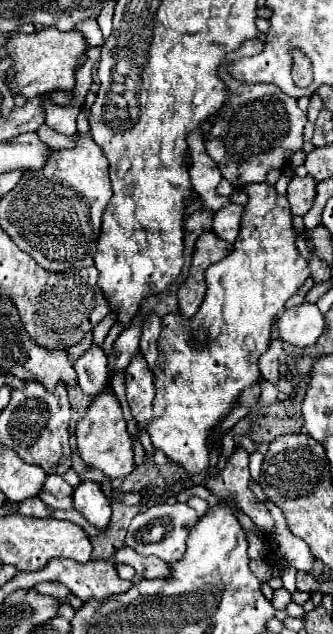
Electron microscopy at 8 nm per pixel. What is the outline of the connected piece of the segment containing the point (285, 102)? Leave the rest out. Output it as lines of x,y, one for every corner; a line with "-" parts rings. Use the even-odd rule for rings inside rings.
222,66
220,78
226,82
230,98
210,128
206,152
218,164
222,176
236,188
242,188
250,182
264,182
270,170
282,170
288,166
290,156
302,150
302,130
308,122
306,112
298,108
296,98
284,94
274,84
248,86
234,80
226,66

